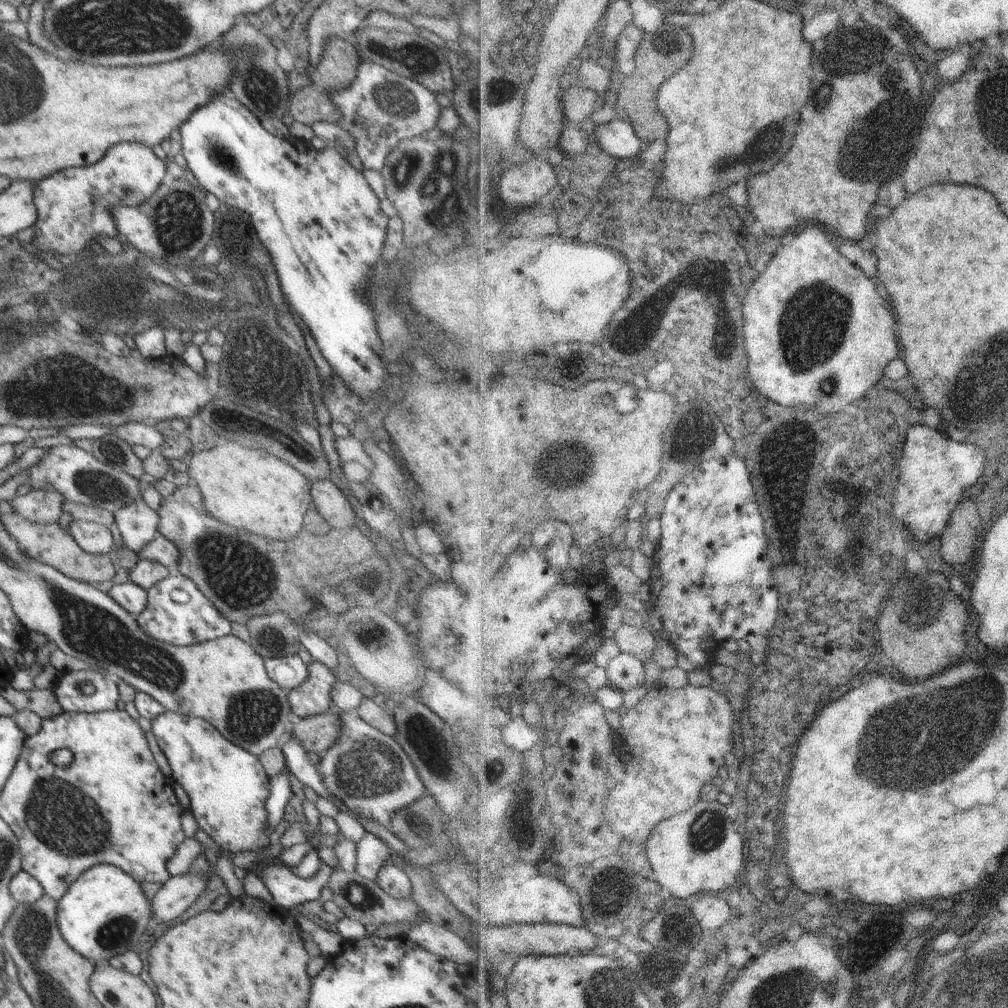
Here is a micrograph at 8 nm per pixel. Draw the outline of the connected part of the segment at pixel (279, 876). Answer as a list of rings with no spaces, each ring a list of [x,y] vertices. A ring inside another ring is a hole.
[[[266,859],[255,868],[255,873],[262,879],[266,888],[270,890],[275,904],[283,911],[294,908],[302,900],[320,898],[320,892],[328,884],[332,868],[323,863],[320,872],[312,878],[302,878],[294,872],[284,859]]]

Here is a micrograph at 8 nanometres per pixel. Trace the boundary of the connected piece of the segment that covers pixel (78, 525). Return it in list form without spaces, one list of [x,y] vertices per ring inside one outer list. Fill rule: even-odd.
[[[73,520],[68,531],[84,552],[113,555],[114,538],[106,526],[95,522]]]

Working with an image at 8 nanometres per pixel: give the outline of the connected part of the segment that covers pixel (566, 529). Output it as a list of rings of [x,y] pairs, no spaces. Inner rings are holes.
[[[552,519],[534,532],[532,546],[538,548],[560,573],[564,573],[571,568],[570,550],[575,541],[575,529],[569,523]]]

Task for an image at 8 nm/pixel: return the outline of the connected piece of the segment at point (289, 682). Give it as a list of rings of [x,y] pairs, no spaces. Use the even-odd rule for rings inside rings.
[[[281,652],[273,656],[264,656],[263,660],[268,676],[285,690],[297,687],[309,675],[306,664],[297,654],[286,655]]]

